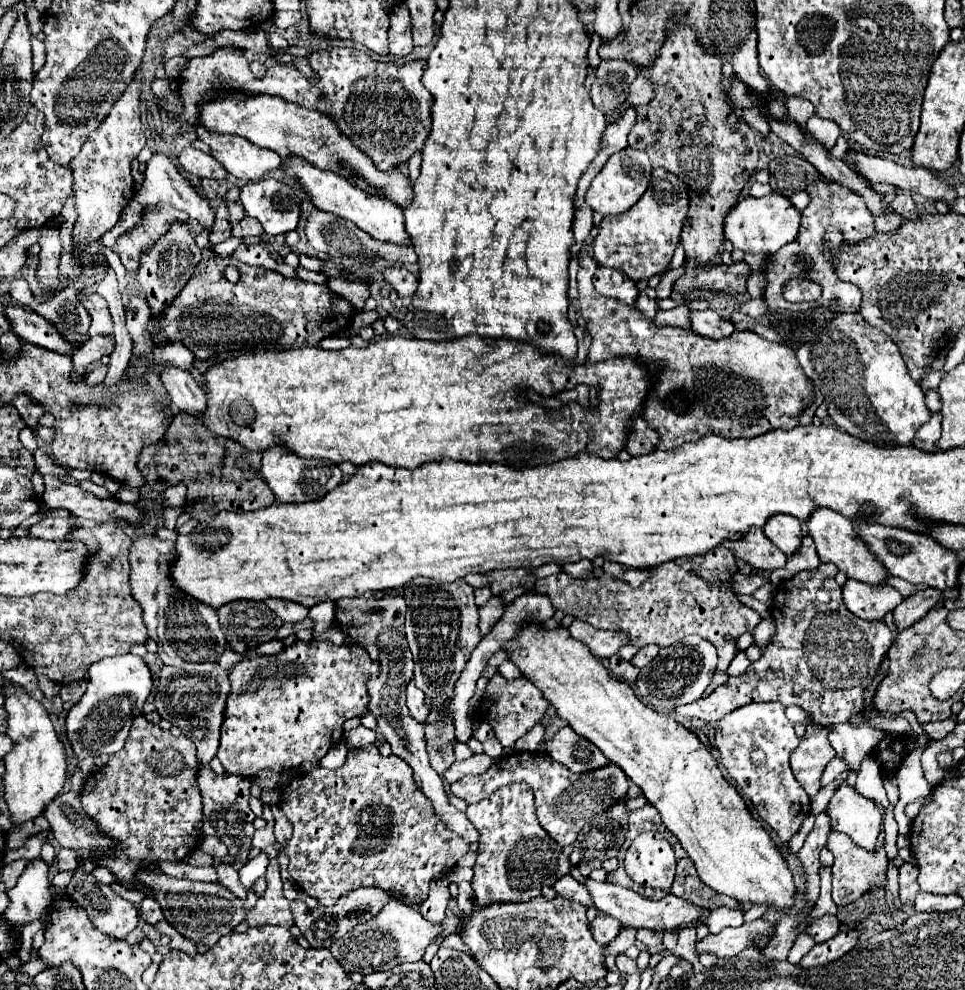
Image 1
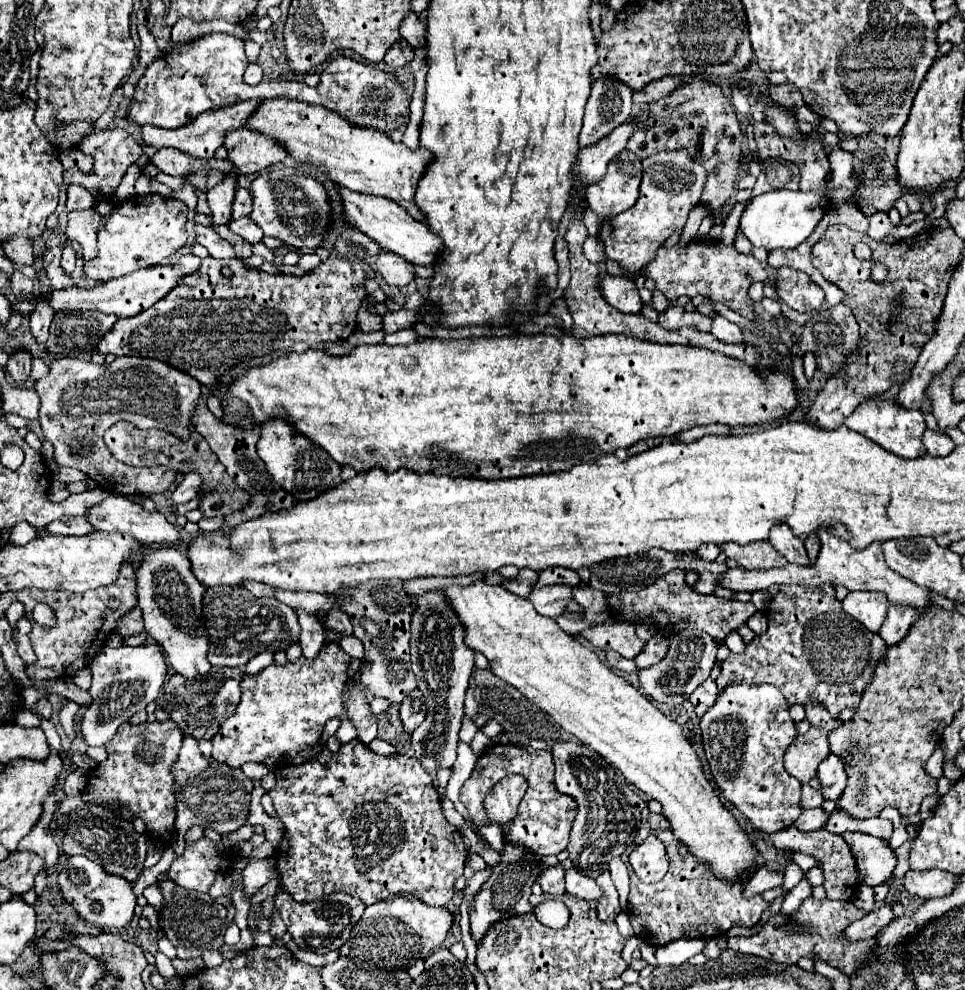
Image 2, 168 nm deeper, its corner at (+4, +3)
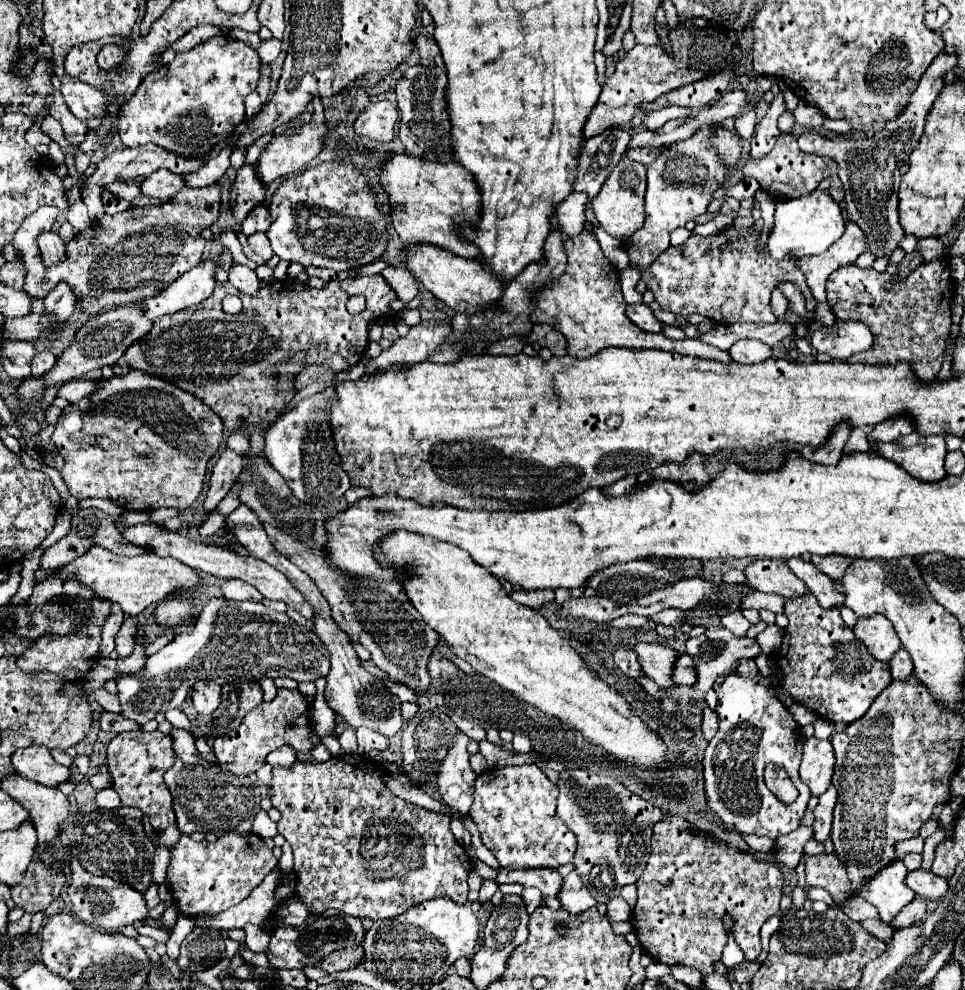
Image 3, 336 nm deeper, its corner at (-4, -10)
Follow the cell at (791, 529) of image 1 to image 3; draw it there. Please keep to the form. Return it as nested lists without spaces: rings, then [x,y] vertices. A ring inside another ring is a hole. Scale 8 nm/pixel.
[[[802,557],[788,559],[788,567],[806,583],[812,595],[816,595],[818,603],[828,607],[842,607],[844,605],[844,593],[840,591],[840,583],[834,579],[828,579],[822,571],[818,571],[812,563],[806,563]]]

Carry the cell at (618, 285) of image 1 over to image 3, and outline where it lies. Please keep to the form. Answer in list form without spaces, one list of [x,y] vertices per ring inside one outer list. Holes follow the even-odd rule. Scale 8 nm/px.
[[[628,305],[626,315],[630,317],[630,321],[632,321],[634,325],[638,325],[642,331],[648,331],[648,333],[660,333],[662,327],[664,327],[664,325],[654,317],[654,313],[650,311],[648,305]]]

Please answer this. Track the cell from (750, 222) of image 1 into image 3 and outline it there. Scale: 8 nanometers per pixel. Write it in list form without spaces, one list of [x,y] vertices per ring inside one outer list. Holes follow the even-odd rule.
[[[812,191],[808,195],[778,201],[776,203],[776,223],[768,237],[768,251],[774,259],[782,259],[786,253],[794,253],[798,259],[806,255],[824,253],[836,239],[844,233],[844,219],[840,205],[824,191]]]

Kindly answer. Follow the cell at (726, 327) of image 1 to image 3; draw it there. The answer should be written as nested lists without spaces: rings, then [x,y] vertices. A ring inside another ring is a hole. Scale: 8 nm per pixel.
[[[742,339],[742,341],[736,341],[728,353],[736,363],[752,365],[752,363],[762,363],[764,359],[772,357],[772,347],[762,341]]]

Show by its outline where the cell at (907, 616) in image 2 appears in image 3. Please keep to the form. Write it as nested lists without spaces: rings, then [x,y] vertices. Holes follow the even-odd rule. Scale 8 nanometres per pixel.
[[[900,649],[900,651],[894,655],[892,663],[890,663],[892,679],[896,679],[896,681],[904,681],[904,679],[908,679],[908,677],[912,675],[912,669],[914,669],[914,665],[912,665],[910,655],[908,655],[904,649]]]

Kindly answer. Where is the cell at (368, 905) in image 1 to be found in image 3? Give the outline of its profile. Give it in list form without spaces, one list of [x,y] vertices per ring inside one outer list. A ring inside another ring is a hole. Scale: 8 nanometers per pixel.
[[[328,909],[320,915],[308,917],[300,927],[280,927],[270,937],[268,947],[268,963],[274,969],[298,969],[306,965],[316,965],[324,955],[342,949],[342,947],[356,947],[364,939],[364,927],[360,919],[344,915],[336,909]]]

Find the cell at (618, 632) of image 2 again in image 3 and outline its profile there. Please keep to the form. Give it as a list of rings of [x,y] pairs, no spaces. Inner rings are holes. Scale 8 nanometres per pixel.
[[[636,643],[634,651],[638,655],[642,673],[654,679],[658,687],[678,687],[672,681],[672,663],[676,661],[676,655],[680,655],[676,649],[658,643]]]

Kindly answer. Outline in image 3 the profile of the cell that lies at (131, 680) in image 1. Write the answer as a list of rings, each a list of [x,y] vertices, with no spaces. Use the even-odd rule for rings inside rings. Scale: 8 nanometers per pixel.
[[[210,599],[192,631],[180,633],[164,649],[146,661],[146,669],[118,679],[118,697],[144,707],[142,697],[160,697],[160,713],[180,707],[194,683],[204,679],[224,683],[258,683],[264,677],[290,677],[298,683],[326,677],[330,655],[318,635],[298,625],[286,613],[272,611],[262,603]]]

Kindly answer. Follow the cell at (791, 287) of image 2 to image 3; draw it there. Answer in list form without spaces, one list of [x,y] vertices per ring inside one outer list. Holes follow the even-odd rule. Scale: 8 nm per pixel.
[[[732,225],[710,237],[692,235],[684,245],[668,247],[668,251],[660,253],[658,259],[642,271],[642,279],[664,311],[672,311],[684,319],[692,313],[700,313],[722,325],[738,321],[776,323],[776,317],[770,311],[770,293],[780,283],[798,285],[808,311],[814,311],[816,301],[808,291],[802,271],[796,267],[796,259],[776,263],[766,247],[762,251],[758,249],[758,237],[760,229],[736,229]]]

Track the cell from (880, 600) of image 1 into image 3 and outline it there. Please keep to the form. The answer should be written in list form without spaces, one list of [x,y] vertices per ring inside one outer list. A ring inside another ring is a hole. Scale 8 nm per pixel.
[[[884,615],[858,619],[854,633],[856,633],[856,639],[860,639],[868,647],[868,653],[876,661],[888,663],[894,657],[894,653],[900,649],[900,639],[892,623],[888,623]]]

